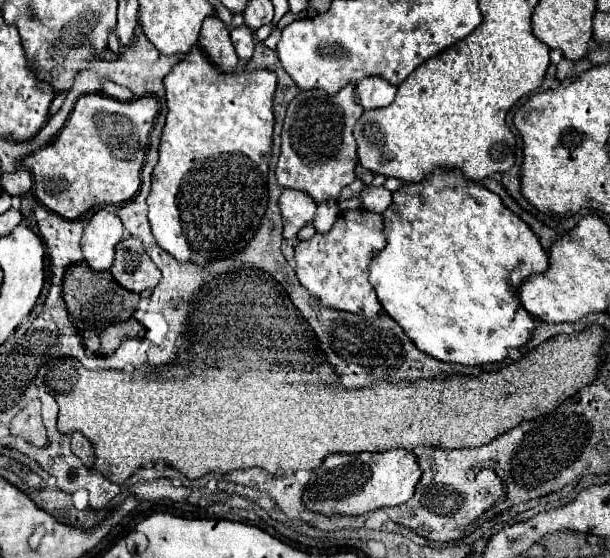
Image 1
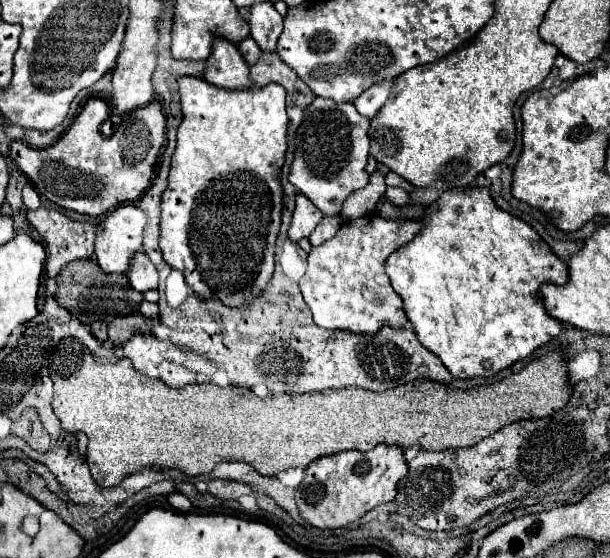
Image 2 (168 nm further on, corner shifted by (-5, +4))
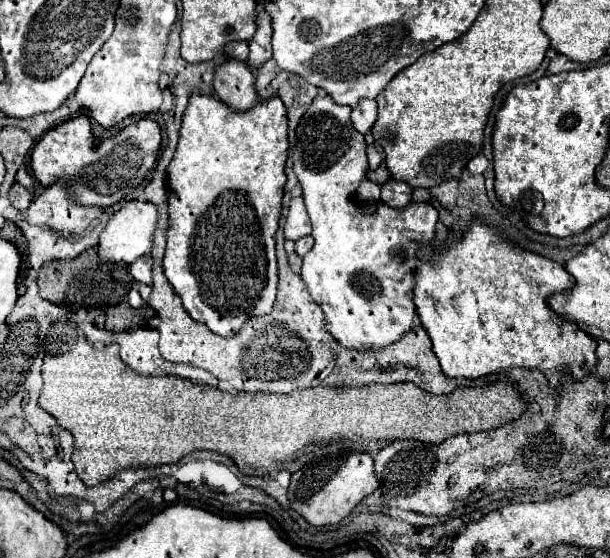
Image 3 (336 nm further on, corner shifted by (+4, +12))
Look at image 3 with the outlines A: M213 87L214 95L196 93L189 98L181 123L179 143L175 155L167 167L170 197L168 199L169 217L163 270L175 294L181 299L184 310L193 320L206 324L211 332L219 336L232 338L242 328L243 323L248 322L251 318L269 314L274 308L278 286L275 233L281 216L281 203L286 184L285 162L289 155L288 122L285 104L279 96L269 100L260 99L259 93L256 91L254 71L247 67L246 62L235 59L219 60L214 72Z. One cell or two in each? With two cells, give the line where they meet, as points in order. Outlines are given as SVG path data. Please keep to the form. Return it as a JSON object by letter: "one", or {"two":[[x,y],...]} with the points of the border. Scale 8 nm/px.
{"A":{"two":[[214,95],[234,110],[249,109],[259,98]]}}

